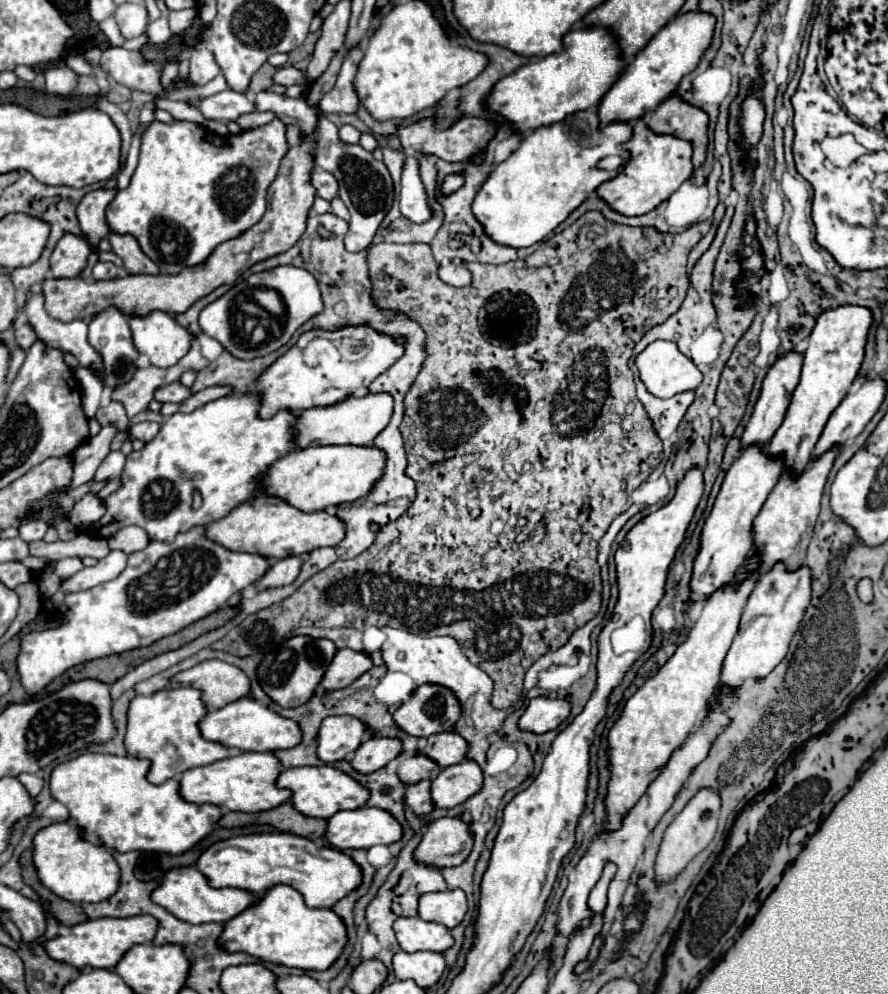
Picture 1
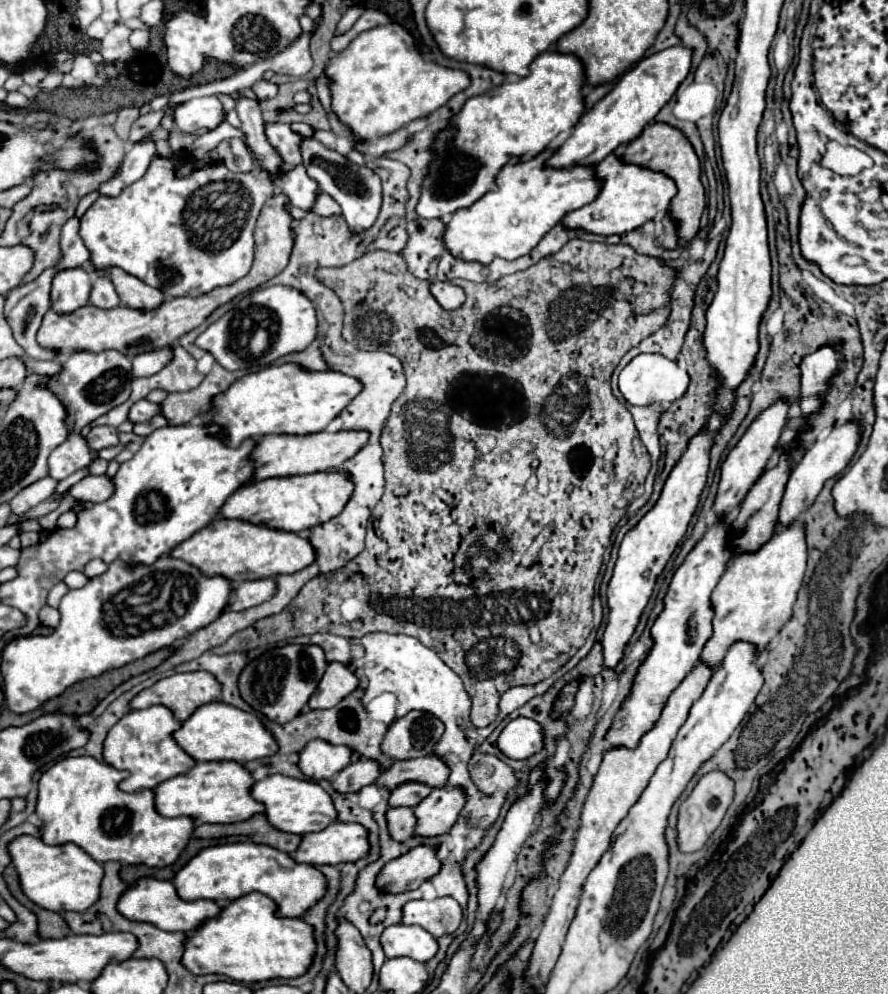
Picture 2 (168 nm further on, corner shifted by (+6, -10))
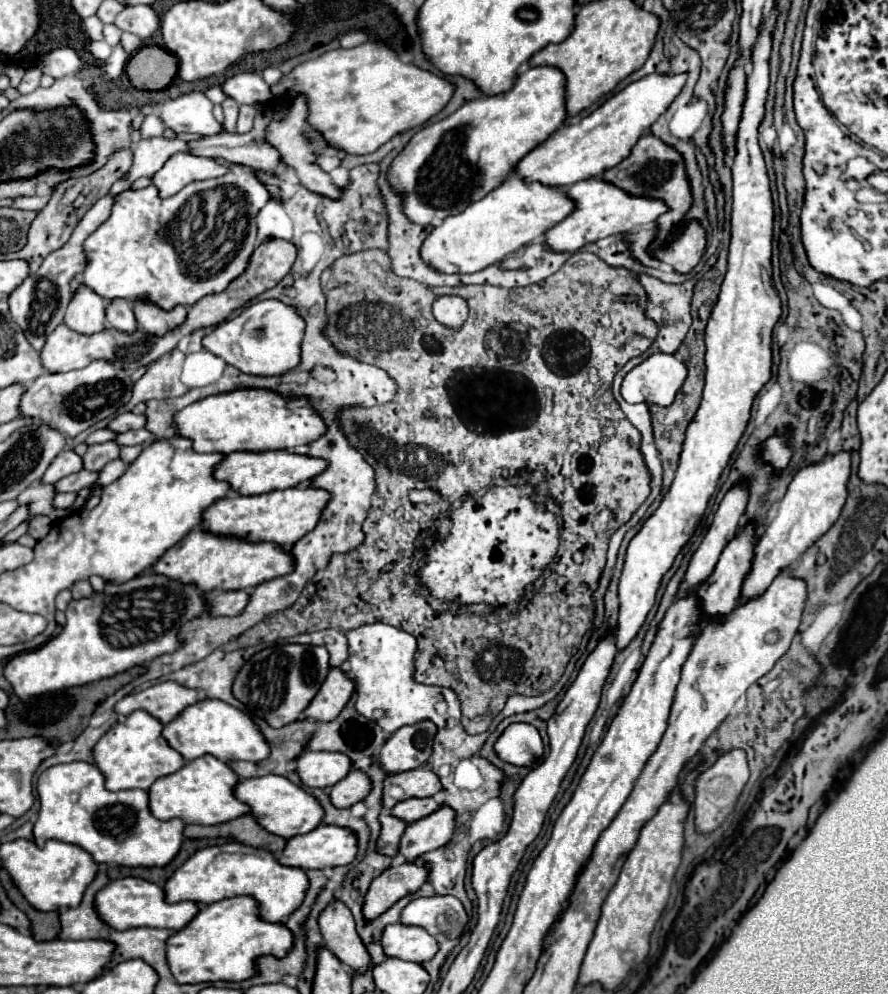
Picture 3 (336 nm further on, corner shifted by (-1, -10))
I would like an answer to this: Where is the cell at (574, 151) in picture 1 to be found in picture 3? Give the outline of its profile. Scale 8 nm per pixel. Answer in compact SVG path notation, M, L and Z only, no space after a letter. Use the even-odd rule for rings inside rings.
M509 174L507 180L485 198L471 202L467 210L435 226L425 238L419 254L427 266L443 274L473 274L531 244L537 236L559 224L571 210L573 202L563 190L539 182L523 182L517 174Z

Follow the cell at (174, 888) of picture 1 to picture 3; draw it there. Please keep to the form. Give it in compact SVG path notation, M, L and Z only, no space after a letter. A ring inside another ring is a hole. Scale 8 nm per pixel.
M119 878L111 880L107 886L103 886L95 898L93 898L95 912L103 922L107 922L113 930L129 930L129 928L141 928L141 926L151 926L151 928L167 928L167 930L181 930L191 922L191 918L199 912L195 902L177 902L177 904L167 904L163 890L147 880L141 878Z

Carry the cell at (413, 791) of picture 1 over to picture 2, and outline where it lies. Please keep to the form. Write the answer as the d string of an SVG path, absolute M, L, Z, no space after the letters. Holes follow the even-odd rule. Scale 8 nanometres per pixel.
M398 806L398 808L388 808L388 830L394 840L404 842L410 836L414 836L416 830L416 816L414 810L408 806Z

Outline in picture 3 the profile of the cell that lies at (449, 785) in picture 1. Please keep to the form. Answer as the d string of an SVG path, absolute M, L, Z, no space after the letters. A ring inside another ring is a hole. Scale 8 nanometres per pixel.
M441 806L437 812L429 814L427 818L421 818L421 820L417 820L405 828L401 842L399 842L399 854L403 854L407 862L415 862L421 854L445 846L451 840L453 830L455 830L455 812L447 806Z

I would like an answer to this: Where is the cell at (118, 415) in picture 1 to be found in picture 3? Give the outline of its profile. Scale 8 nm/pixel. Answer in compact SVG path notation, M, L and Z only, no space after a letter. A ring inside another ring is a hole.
M105 442L105 444L95 444L89 446L85 456L83 456L83 468L91 472L99 472L107 462L119 458L119 446L117 442Z

